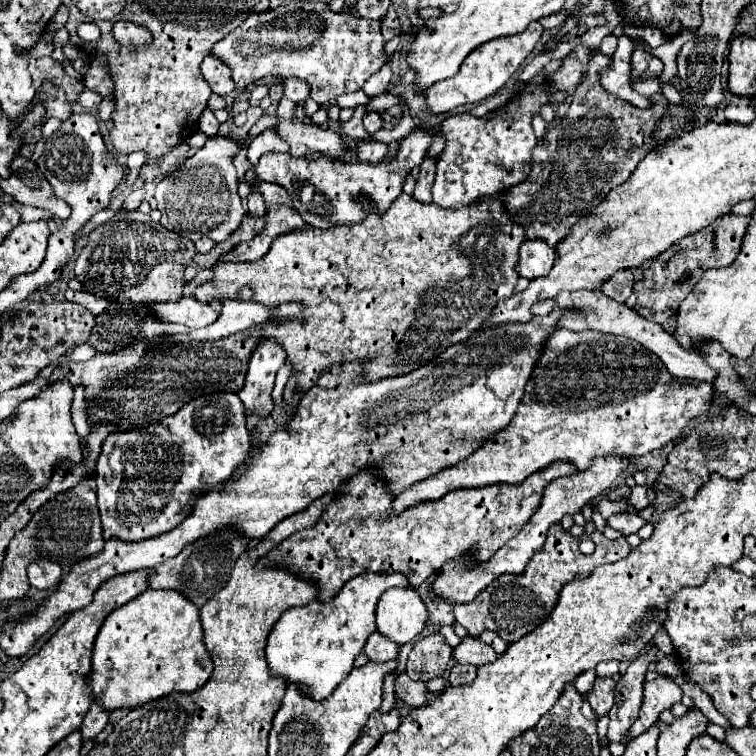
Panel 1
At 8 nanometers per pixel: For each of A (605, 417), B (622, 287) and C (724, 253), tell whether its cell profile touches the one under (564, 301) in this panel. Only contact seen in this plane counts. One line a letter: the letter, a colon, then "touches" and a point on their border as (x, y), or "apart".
A: touches (643, 346)
B: touches (610, 297)
C: touches (645, 317)

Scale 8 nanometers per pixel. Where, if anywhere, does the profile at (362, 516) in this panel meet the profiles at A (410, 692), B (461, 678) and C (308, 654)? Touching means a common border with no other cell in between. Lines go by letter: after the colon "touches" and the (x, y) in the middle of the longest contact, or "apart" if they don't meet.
A: apart
B: apart
C: touches (367, 572)

